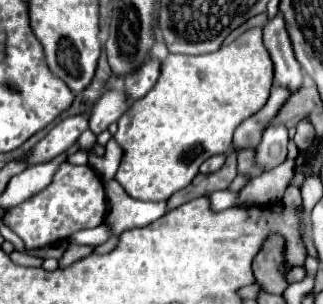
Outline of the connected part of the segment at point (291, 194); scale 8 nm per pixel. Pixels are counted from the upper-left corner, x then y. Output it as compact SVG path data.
M289 186L282 198L282 204L286 206L302 207L302 197L300 189L294 186Z

